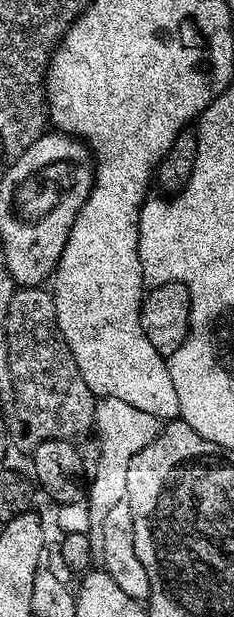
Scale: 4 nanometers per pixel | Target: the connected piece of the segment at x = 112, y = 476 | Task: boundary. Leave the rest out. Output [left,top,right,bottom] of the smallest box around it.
[88,397,160,511]

